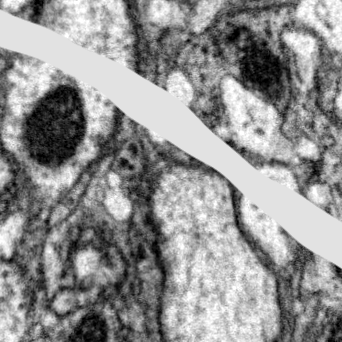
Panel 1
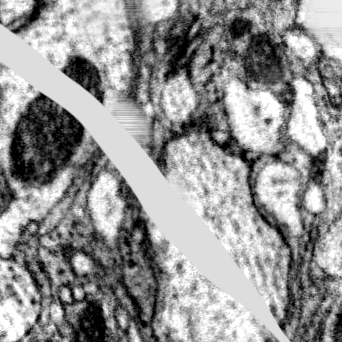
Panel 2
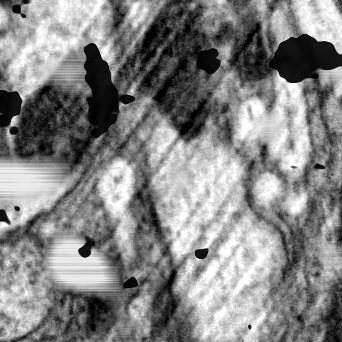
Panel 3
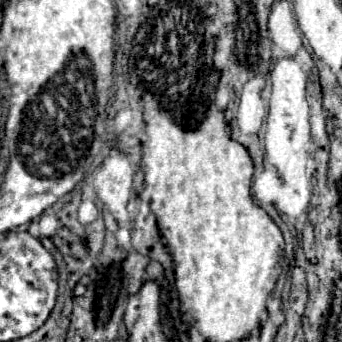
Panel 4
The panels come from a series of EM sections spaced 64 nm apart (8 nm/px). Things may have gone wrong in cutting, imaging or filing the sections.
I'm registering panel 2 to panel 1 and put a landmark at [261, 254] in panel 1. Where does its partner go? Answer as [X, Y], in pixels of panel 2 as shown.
[275, 234]

